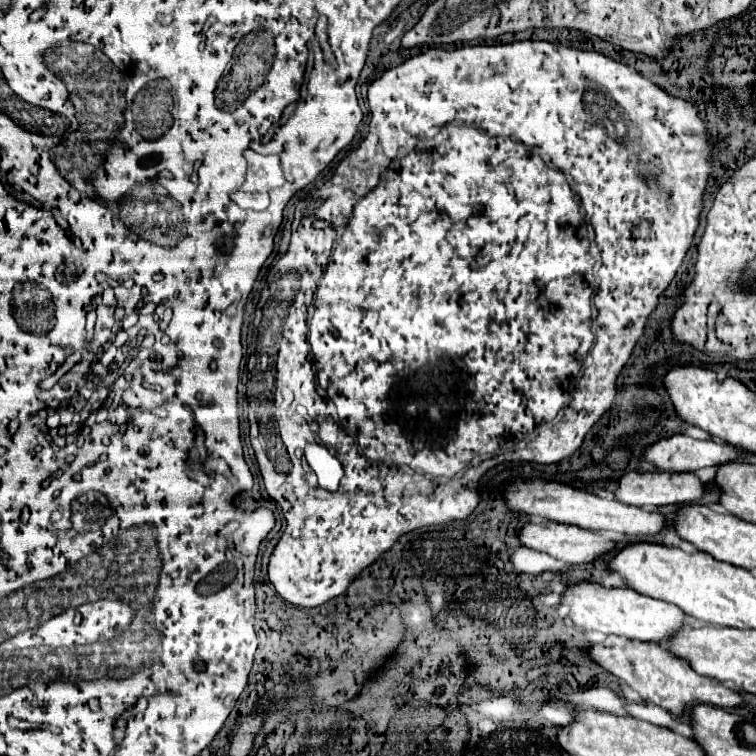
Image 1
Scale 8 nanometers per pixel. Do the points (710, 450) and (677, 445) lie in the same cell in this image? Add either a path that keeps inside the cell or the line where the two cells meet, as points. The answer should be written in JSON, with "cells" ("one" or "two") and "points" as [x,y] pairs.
{"cells":"one","points":[[693,449]]}

